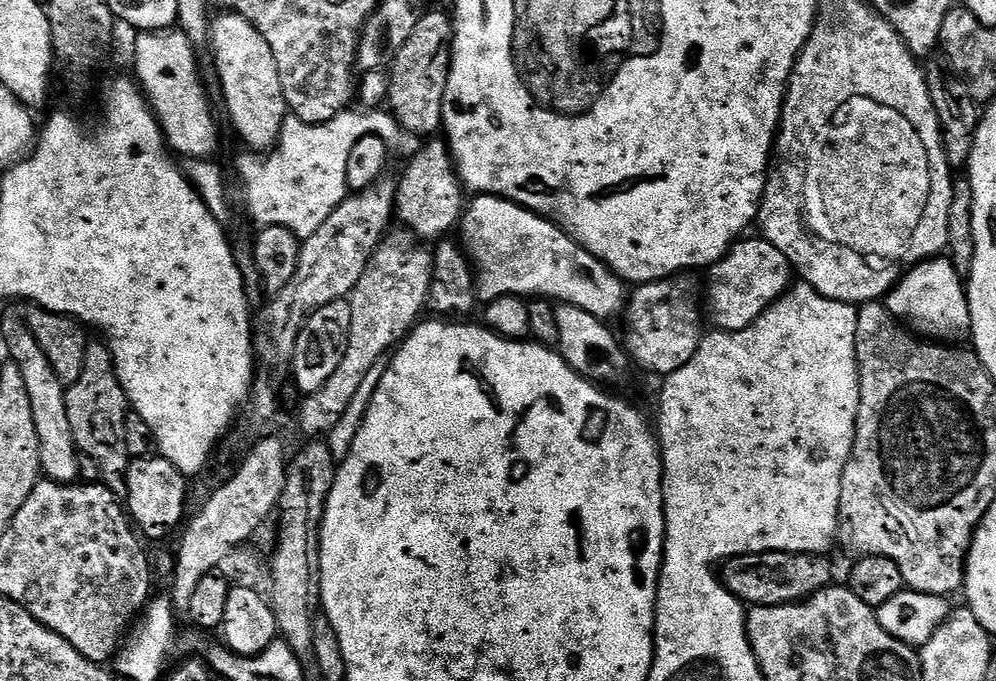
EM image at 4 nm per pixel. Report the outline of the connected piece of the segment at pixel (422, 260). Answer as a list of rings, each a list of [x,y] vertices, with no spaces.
[[[408,234],[403,235],[396,236],[393,240],[391,238],[385,239],[380,247],[372,253],[372,258],[369,260],[366,270],[363,271],[358,280],[358,286],[348,297],[348,303],[350,303],[350,310],[348,310],[349,334],[342,362],[339,363],[338,370],[334,370],[334,374],[327,379],[327,382],[318,391],[304,398],[305,401],[298,414],[298,426],[301,432],[308,436],[306,438],[318,438],[327,435],[338,424],[342,414],[346,412],[348,406],[354,400],[364,377],[372,369],[372,365],[385,357],[386,353],[384,352],[386,350],[391,351],[398,343],[403,341],[419,321],[420,317],[418,316],[421,314],[422,308],[427,307],[429,288],[432,285],[433,253],[429,249],[427,252],[424,249],[427,247],[419,239]]]

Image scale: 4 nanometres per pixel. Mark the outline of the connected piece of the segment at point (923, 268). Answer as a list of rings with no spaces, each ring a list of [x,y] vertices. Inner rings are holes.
[[[940,259],[922,260],[908,269],[888,293],[886,307],[890,315],[913,333],[927,334],[940,342],[960,342],[972,326],[966,284],[950,261]]]

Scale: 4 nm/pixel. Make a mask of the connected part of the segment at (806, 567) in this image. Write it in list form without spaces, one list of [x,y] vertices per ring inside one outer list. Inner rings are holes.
[[[755,552],[749,556],[735,556],[723,565],[722,583],[730,594],[748,606],[778,606],[779,604],[796,604],[808,600],[833,583],[832,564],[824,554],[811,552]]]

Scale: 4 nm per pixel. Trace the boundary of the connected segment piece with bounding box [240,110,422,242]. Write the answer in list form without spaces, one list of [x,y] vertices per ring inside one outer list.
[[[345,110],[339,112],[330,122],[321,124],[307,124],[298,119],[297,116],[289,114],[284,119],[284,125],[280,131],[280,141],[276,147],[267,154],[247,154],[240,160],[240,180],[244,183],[244,204],[248,207],[248,212],[252,215],[252,220],[260,228],[270,226],[282,226],[290,230],[296,237],[303,241],[334,214],[334,210],[343,200],[348,199],[350,189],[346,178],[346,162],[350,162],[350,150],[362,142],[362,138],[367,136],[377,136],[382,138],[382,142],[388,145],[403,158],[410,158],[422,147],[421,137],[415,136],[410,130],[406,130],[396,121],[396,117],[388,110],[359,110],[352,112]]]

